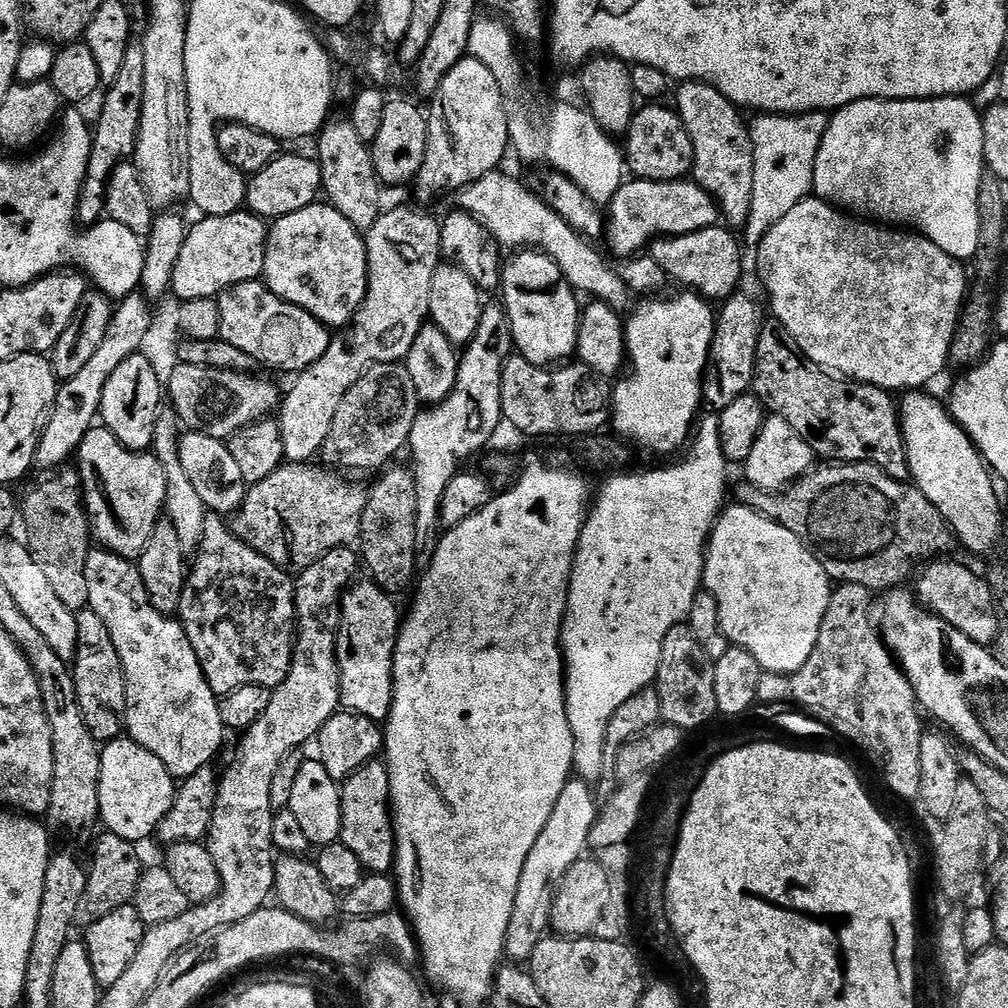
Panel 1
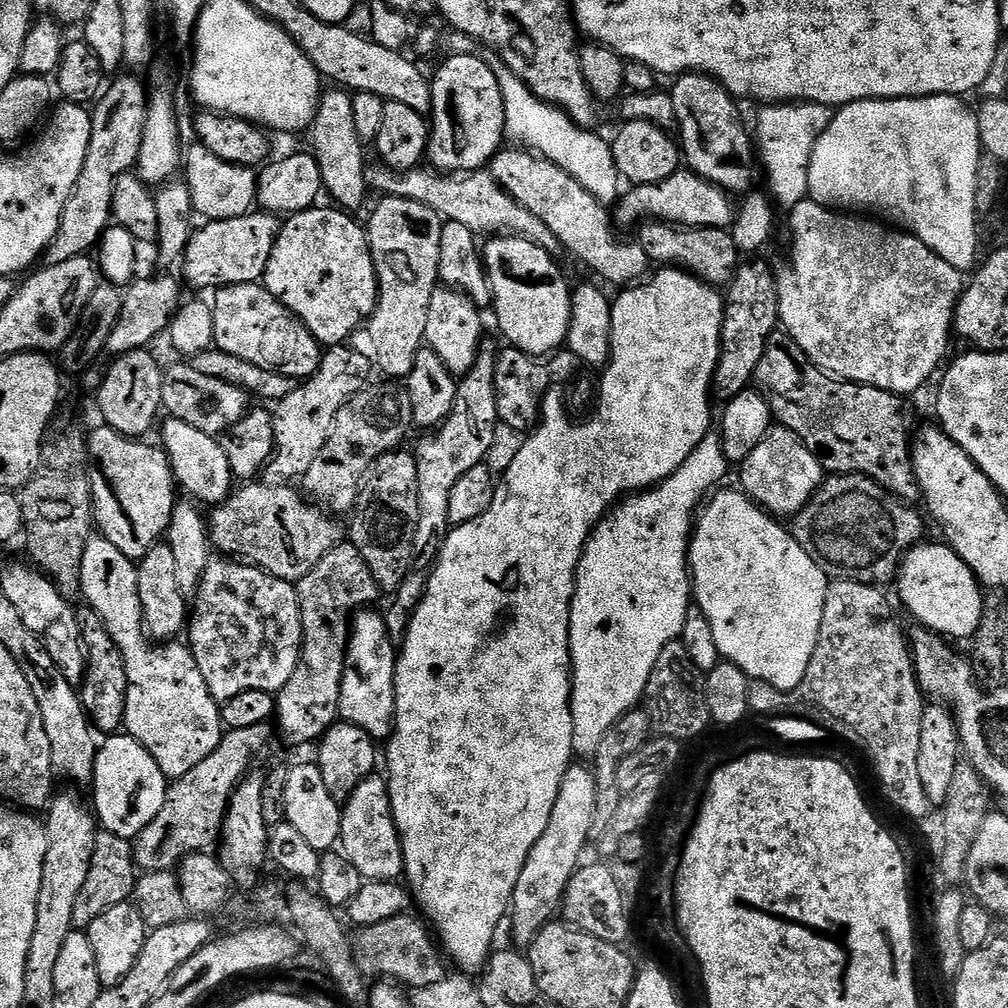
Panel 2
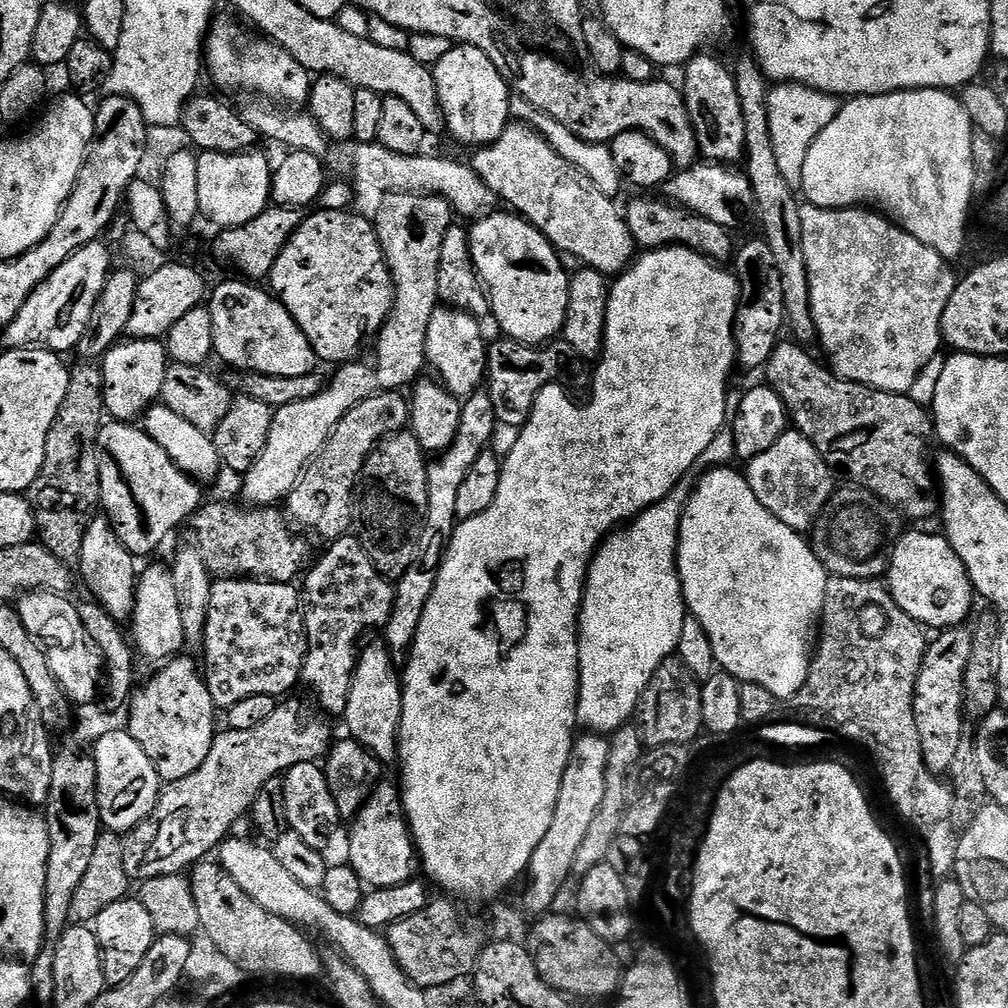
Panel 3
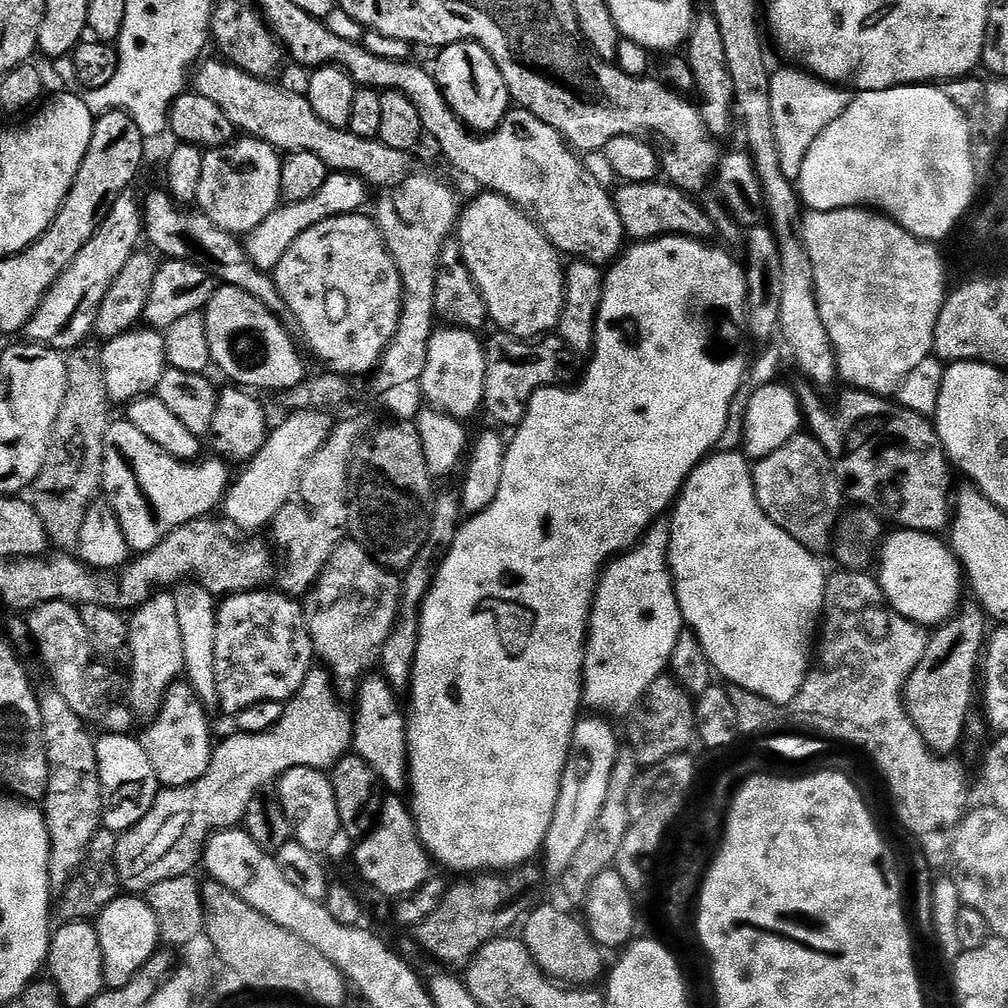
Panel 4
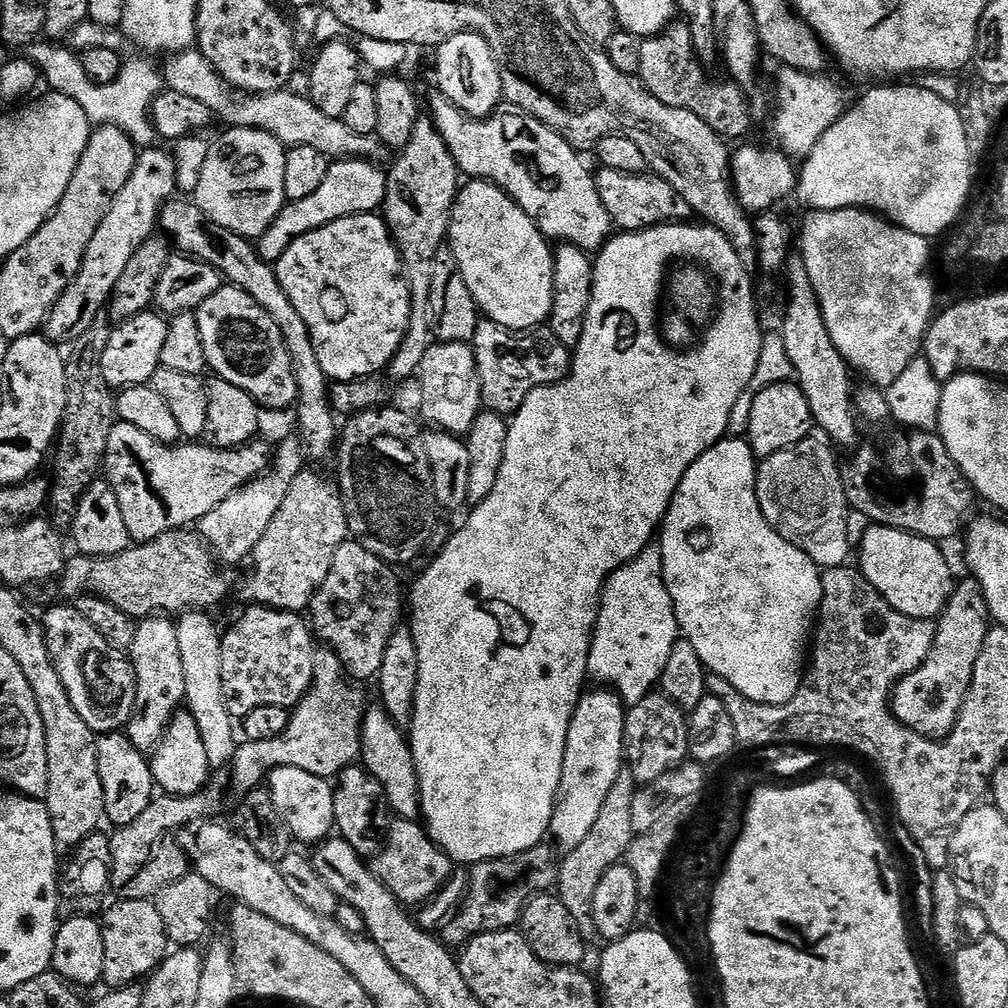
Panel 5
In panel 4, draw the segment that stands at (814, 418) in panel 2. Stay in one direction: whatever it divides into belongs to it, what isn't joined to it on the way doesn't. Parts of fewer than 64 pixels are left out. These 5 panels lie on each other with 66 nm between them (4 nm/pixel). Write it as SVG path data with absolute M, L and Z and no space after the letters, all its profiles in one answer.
M804 387L808 388L799 389L798 395L807 431L828 451L829 458L839 469L845 497L853 500L853 505L871 508L881 520L889 525L896 524L892 526L900 530L940 534L943 528L945 531L949 527L954 515L954 472L944 453L940 435L936 433L935 423L929 417L904 408L895 399L859 390L844 390L848 392L841 394L836 409L832 409L816 393L819 391L815 387Z

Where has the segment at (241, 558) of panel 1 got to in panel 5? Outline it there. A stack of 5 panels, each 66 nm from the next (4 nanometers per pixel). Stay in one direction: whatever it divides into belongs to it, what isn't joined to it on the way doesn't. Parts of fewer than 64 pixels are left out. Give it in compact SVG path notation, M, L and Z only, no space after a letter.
M248 606L245 612L221 635L222 646L222 694L226 698L226 710L233 718L243 718L258 706L282 706L293 709L308 693L314 678L314 654L317 645L309 621L294 612L280 612L277 608Z

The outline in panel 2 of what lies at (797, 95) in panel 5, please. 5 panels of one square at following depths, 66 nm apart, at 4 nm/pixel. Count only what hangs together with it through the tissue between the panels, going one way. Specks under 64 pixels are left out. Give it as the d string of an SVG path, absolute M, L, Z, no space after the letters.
M793 102L791 104L770 104L759 109L761 112L756 116L756 128L754 124L754 144L758 149L758 160L762 165L762 172L764 168L764 176L768 179L768 188L772 191L772 196L778 203L784 207L784 210L790 210L798 202L802 202L808 196L808 183L810 182L810 158L814 154L814 146L818 142L818 138L822 138L822 134L830 126L834 112L827 104L805 104L803 102Z

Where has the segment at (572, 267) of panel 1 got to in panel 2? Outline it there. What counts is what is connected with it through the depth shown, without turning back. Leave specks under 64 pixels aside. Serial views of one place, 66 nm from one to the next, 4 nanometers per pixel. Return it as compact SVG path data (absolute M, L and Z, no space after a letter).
M373 163L368 169L368 186L373 193L380 192L381 197L397 196L407 200L417 200L430 206L445 221L453 220L466 230L492 238L497 234L522 236L524 239L542 246L547 252L556 254L561 244L553 232L530 212L492 177L491 171L466 172L463 174L445 174L431 166L412 168L409 172L395 172L385 168L383 163Z

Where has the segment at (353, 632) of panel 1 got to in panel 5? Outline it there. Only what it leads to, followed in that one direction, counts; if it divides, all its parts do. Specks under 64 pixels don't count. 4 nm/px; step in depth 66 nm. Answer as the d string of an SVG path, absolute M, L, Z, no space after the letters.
M382 706L369 707L364 714L360 731L360 760L362 767L382 785L386 802L393 817L416 820L420 816L420 783L414 762L411 743L402 733L401 725L395 724Z

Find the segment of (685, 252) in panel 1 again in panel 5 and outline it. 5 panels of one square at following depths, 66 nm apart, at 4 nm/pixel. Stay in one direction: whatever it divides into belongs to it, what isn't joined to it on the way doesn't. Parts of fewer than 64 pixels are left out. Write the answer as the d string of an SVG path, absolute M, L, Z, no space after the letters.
M600 168L595 173L598 186L598 198L602 198L602 206L606 206L606 214L610 214L613 225L624 234L643 234L647 228L672 226L677 222L688 222L694 213L690 202L670 186L670 182L655 174L622 174L618 170Z

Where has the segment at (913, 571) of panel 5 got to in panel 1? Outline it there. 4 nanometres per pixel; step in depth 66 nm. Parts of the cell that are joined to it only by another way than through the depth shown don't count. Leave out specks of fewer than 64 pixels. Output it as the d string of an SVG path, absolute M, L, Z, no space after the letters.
M948 558L937 559L925 568L928 569L921 574L920 581L914 587L920 603L950 626L962 630L966 638L985 646L991 645L991 640L1000 632L1000 624L996 621L998 616L986 580L979 575L976 577L964 564L951 564Z

